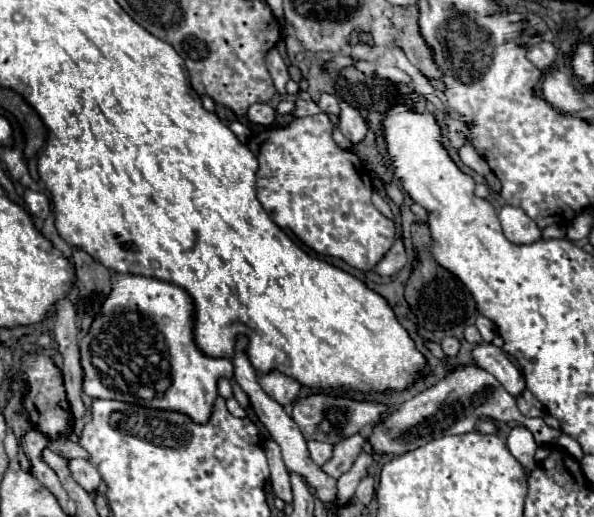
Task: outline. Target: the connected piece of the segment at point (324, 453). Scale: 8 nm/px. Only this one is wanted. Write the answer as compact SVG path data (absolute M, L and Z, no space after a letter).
M309 441L309 453L311 453L311 459L317 465L325 465L325 461L329 461L329 457L333 455L333 445L319 443L319 441Z

